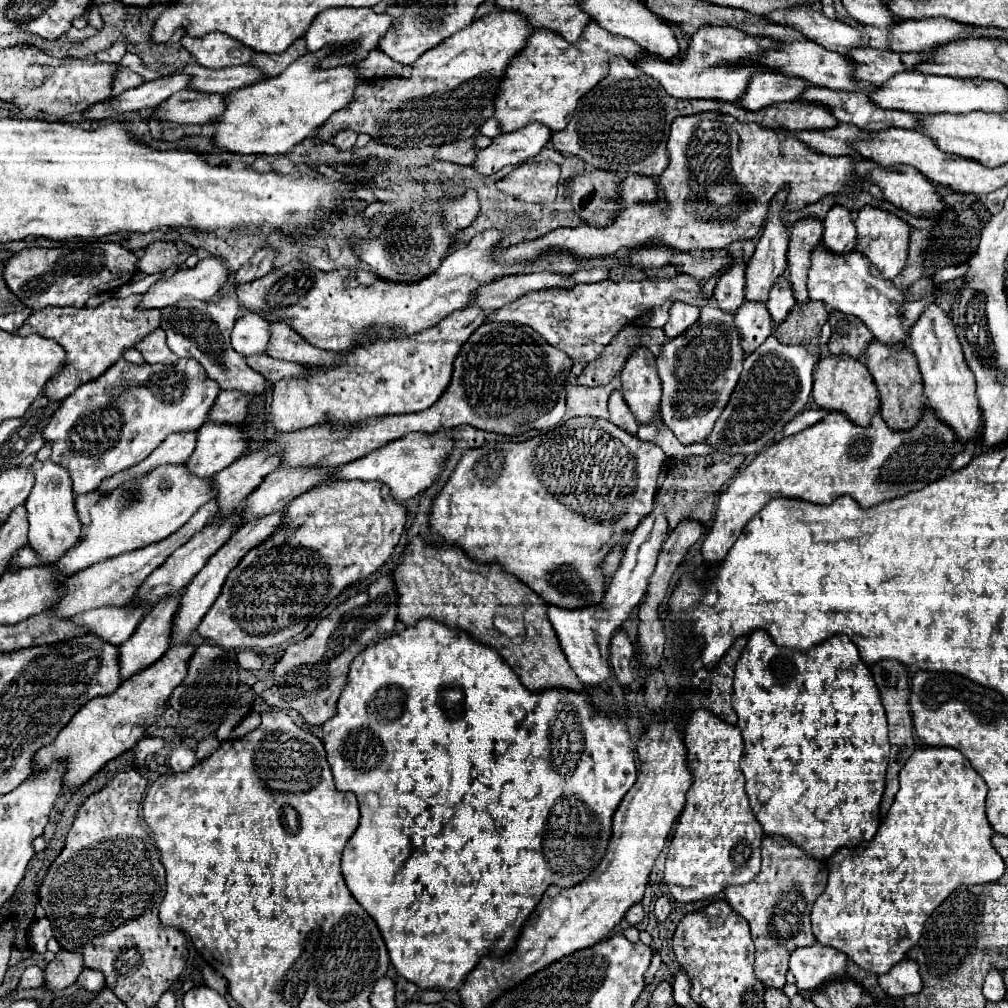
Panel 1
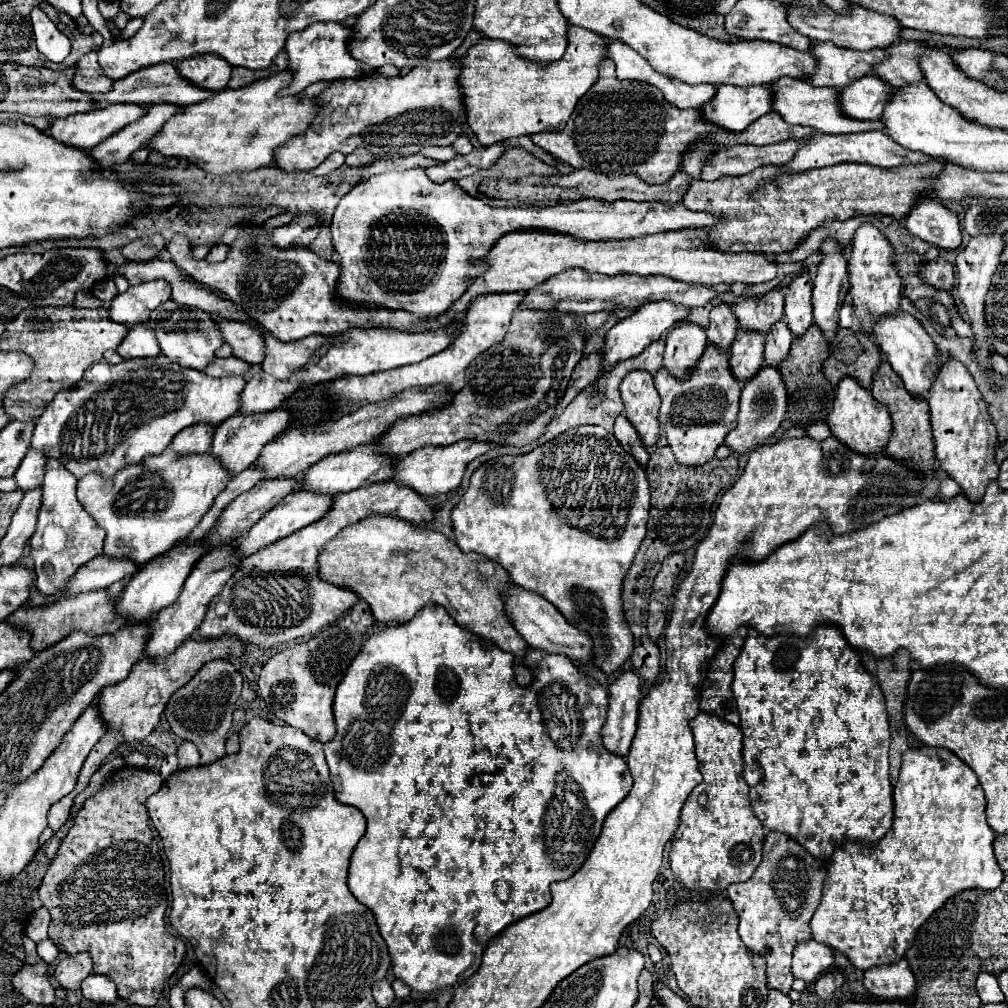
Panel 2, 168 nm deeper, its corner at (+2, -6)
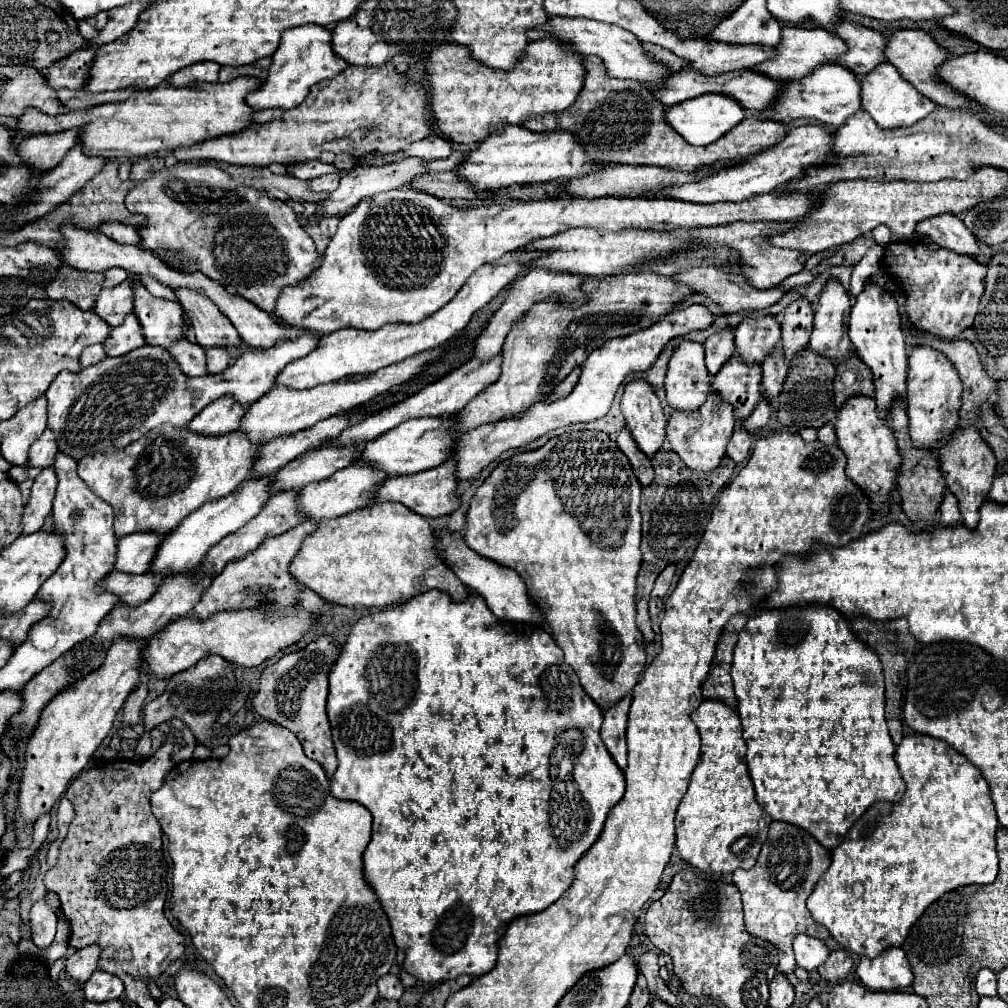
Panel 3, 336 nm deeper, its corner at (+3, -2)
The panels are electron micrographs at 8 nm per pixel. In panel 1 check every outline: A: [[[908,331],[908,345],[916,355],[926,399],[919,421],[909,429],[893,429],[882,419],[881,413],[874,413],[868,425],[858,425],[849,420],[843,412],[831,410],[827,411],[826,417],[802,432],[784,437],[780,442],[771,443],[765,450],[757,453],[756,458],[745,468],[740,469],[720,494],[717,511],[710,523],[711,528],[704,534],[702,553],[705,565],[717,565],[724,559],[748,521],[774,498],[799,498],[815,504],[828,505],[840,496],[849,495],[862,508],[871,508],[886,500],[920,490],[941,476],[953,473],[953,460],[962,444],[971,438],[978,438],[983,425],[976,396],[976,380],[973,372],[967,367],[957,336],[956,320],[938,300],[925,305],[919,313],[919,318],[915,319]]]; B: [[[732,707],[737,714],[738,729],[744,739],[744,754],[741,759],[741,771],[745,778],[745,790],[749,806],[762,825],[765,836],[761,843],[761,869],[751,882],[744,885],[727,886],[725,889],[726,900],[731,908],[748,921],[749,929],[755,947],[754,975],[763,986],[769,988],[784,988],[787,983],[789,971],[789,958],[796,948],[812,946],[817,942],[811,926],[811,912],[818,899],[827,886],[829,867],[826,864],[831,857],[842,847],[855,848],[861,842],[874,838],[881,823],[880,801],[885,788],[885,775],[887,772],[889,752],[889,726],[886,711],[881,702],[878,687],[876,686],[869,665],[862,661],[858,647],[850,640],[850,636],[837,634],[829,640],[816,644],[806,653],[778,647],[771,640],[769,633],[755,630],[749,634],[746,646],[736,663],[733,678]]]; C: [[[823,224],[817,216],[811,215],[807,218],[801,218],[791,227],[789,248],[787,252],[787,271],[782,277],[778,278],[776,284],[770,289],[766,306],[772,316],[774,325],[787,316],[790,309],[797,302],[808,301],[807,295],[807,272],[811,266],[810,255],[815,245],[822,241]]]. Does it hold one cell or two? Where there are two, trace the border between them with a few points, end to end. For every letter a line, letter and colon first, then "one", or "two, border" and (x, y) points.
A: two, border (926, 404), (953, 430), (962, 443)
B: two, border (765, 835), (783, 835), (811, 857), (826, 862)
C: two, border (786, 272), (788, 281), (792, 286), (794, 298), (797, 301)

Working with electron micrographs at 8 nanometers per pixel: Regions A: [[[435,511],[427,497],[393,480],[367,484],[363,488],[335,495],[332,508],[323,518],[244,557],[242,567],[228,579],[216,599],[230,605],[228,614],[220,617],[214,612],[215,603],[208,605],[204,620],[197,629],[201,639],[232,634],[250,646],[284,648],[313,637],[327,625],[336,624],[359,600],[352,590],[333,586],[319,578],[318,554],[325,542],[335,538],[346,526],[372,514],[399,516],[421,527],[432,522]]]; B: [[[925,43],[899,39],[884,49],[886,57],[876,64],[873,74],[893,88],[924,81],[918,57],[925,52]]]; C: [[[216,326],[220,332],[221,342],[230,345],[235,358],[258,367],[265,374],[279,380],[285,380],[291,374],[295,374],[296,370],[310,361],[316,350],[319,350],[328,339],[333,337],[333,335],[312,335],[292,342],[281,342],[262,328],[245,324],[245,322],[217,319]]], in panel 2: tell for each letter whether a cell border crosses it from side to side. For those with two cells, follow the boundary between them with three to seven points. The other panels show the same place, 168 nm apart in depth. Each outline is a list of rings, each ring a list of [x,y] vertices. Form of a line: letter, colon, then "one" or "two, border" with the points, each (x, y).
A: one
B: one
C: two, border (264, 331), (262, 333), (264, 355), (258, 366)

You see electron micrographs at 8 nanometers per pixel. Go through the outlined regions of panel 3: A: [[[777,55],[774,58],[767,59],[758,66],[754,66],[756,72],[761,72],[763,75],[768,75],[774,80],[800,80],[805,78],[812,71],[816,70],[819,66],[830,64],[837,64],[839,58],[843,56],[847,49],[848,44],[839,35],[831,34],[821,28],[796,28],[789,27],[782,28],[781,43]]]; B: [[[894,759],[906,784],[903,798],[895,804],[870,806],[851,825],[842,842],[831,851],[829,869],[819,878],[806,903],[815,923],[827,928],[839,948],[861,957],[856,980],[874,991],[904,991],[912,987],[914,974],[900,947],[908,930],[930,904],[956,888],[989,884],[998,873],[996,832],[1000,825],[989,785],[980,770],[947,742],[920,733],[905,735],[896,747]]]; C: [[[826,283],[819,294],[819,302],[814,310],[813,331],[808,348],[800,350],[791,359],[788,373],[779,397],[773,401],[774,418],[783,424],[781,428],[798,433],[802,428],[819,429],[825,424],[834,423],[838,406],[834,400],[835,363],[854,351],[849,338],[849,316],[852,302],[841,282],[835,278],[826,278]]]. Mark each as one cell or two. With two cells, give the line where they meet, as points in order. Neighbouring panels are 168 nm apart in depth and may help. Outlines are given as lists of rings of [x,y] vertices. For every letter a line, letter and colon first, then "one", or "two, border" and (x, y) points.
A: one
B: two, border (899, 947), (893, 946), (884, 949), (873, 958), (861, 957)
C: two, border (808, 347), (828, 357), (834, 363)

